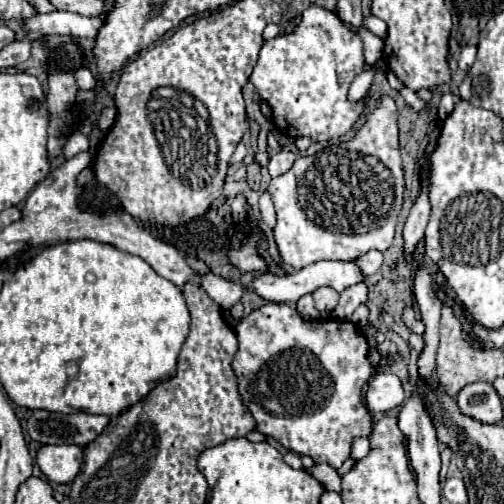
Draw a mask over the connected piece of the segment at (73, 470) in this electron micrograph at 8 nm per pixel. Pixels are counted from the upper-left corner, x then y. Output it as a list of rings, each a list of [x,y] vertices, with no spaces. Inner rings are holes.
[[[44,445],[38,449],[36,461],[48,481],[72,483],[82,463],[82,449],[78,445]]]

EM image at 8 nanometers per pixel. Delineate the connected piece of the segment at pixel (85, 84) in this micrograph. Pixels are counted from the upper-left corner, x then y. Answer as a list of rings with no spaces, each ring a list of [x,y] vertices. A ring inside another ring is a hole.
[[[81,67],[74,71],[74,76],[79,89],[92,90],[95,88],[97,81],[89,69]]]

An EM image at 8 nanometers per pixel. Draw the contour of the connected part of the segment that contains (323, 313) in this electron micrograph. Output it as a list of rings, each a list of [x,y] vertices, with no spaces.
[[[320,287],[320,289],[316,289],[312,293],[312,297],[314,297],[316,309],[320,313],[318,319],[330,319],[332,311],[334,311],[334,307],[338,303],[338,293],[334,289],[330,289],[330,287]]]

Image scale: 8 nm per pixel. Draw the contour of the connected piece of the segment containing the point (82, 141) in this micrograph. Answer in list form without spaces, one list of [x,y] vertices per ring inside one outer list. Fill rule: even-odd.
[[[76,131],[76,133],[68,139],[68,143],[66,143],[66,147],[64,147],[64,157],[72,157],[72,155],[76,155],[76,153],[80,153],[80,151],[88,151],[88,137],[82,135],[80,131]]]

